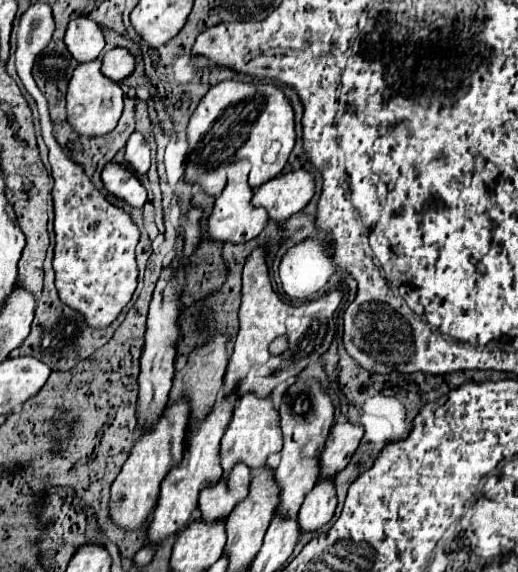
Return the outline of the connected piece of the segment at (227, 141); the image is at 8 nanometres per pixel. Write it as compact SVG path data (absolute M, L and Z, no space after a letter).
M221 81L219 85L211 87L207 95L199 101L197 109L193 111L189 123L187 123L187 141L189 141L189 153L187 153L187 167L185 167L185 183L191 187L199 187L205 195L217 197L225 185L227 185L227 165L237 163L241 159L249 159L251 173L249 173L249 185L253 191L257 191L263 183L269 179L275 179L285 163L287 157L295 145L295 115L289 99L283 95L283 91L273 83L263 81Z

